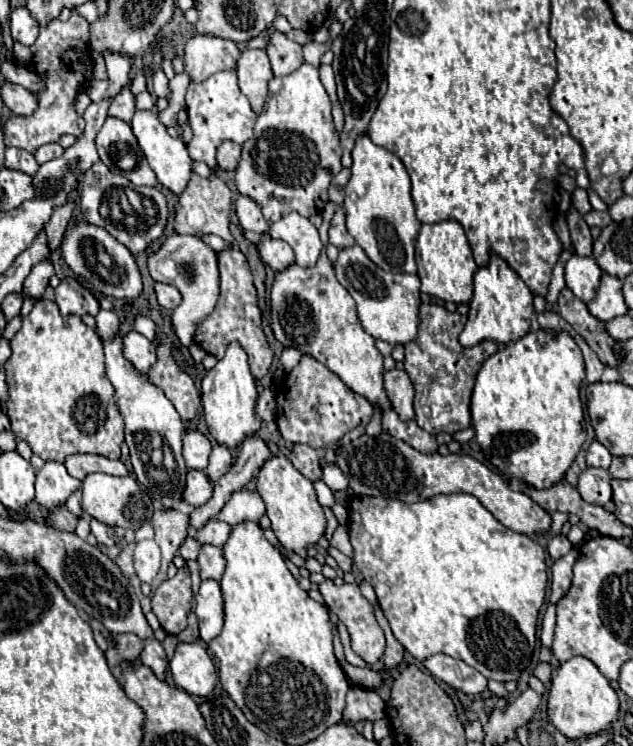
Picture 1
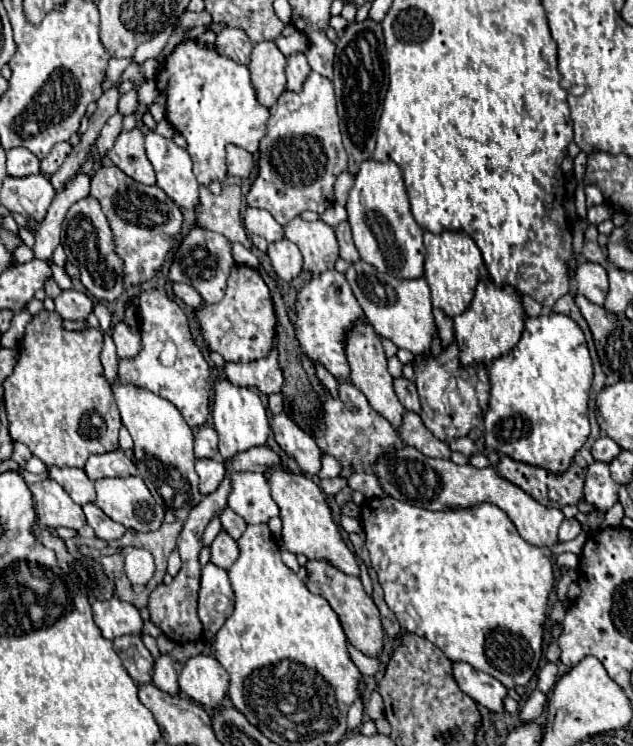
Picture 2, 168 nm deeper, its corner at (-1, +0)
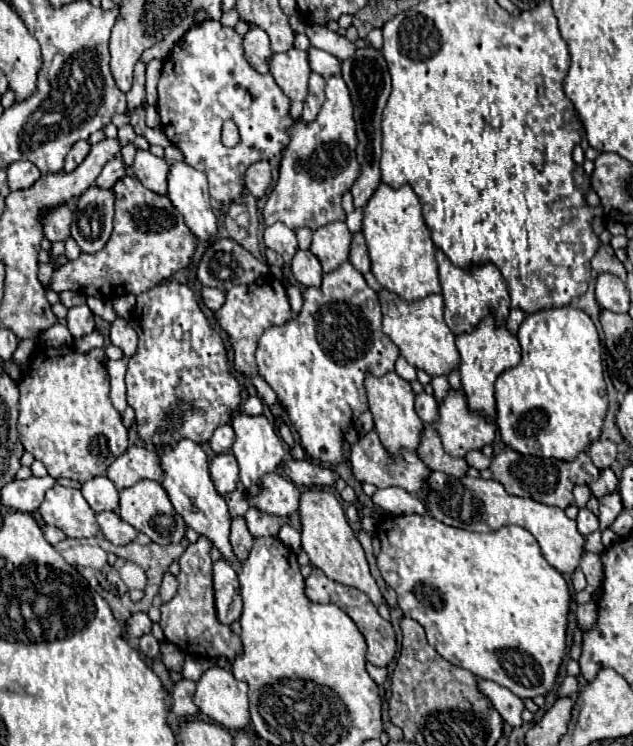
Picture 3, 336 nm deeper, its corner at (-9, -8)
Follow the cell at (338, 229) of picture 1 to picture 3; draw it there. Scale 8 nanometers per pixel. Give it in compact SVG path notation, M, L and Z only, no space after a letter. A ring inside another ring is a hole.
M355 232L353 234L353 240L351 240L351 252L349 252L349 262L359 270L359 272L369 272L371 266L369 266L369 254L367 254L367 248L365 248L365 238L361 232Z

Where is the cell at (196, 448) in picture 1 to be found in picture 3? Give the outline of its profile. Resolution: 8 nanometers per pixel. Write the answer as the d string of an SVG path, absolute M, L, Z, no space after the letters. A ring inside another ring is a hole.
M229 424L219 426L213 432L213 436L209 440L209 446L211 446L211 450L215 454L227 454L227 452L231 452L231 446L233 446L233 428L229 428Z

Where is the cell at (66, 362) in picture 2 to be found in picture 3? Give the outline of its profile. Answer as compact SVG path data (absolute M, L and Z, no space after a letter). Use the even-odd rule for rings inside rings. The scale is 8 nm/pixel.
M73 346L43 348L31 362L29 374L19 380L19 440L27 452L45 464L49 476L85 482L103 476L105 468L127 450L127 428L121 414L113 408L109 398L109 374L105 368L107 356L103 348L93 348L87 354L77 352Z

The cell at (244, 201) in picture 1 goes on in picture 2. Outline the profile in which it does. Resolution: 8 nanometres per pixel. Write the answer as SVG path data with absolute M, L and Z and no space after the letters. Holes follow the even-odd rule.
M247 208L243 222L245 222L245 228L247 228L249 234L263 236L267 242L277 242L277 240L285 238L283 226L267 210Z

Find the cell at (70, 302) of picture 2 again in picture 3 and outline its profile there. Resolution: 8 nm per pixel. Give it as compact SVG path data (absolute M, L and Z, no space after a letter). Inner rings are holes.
M81 304L81 306L69 308L67 326L69 326L73 338L81 338L85 334L91 334L95 328L95 320L93 320L93 312L89 310L89 306Z

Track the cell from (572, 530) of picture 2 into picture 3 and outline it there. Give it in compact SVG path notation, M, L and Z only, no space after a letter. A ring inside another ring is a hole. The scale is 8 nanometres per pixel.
M587 508L579 510L579 516L577 516L577 530L579 530L581 536L587 536L587 534L599 530L599 520L597 520L597 516L593 516Z

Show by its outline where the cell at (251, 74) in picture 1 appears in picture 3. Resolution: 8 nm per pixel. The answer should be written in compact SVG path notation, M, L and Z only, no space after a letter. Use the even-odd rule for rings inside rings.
M291 48L281 54L273 54L269 60L269 72L275 78L277 86L291 100L289 114L293 120L301 118L301 108L305 102L305 88L309 80L309 62L307 52Z

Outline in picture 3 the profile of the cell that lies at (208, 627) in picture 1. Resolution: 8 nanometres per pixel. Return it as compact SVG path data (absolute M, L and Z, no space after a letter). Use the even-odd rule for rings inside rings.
M219 560L213 564L213 588L217 620L231 626L241 616L241 594L237 572L227 560Z

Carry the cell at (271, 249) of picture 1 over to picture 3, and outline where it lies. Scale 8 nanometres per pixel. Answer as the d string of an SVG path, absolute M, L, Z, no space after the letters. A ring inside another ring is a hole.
M299 250L293 256L291 272L293 272L293 278L301 286L317 286L317 284L321 284L321 278L323 278L321 264L309 250Z

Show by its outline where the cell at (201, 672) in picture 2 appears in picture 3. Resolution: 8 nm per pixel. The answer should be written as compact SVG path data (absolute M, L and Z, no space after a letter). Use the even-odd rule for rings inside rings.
M217 666L205 670L197 682L193 702L201 714L223 728L237 730L249 724L247 684L235 680L229 670Z

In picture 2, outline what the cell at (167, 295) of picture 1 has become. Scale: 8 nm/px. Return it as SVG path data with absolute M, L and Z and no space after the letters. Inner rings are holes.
M173 284L173 292L185 302L185 304L189 304L189 306L193 306L193 308L197 308L199 304L201 304L201 294L191 286L191 284Z

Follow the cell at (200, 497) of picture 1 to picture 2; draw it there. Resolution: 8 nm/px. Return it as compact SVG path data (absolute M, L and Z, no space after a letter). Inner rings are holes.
M197 460L195 470L197 470L199 478L201 478L199 488L201 488L203 496L215 492L217 486L221 484L221 480L227 476L223 460Z

